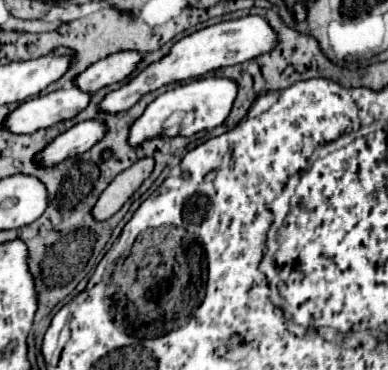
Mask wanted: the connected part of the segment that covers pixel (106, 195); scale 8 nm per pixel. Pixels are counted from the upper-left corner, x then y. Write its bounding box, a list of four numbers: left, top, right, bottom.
[92,158,154,220]

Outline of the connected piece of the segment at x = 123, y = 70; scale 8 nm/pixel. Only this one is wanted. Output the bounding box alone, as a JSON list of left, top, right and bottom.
[74,50,144,92]

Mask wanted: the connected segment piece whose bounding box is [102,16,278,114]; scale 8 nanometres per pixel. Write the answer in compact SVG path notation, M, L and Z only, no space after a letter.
M244 16L244 18L236 18L236 20L208 26L204 30L198 30L198 32L182 38L180 42L176 42L168 56L164 56L160 62L150 64L144 72L140 72L136 78L132 78L122 88L110 92L102 102L102 110L112 112L112 114L128 110L130 106L134 106L140 100L140 96L144 96L144 94L148 94L148 92L152 92L168 82L188 80L188 78L202 76L210 70L242 64L242 62L252 60L256 56L268 54L276 46L278 46L278 34L270 26L270 22L262 16Z

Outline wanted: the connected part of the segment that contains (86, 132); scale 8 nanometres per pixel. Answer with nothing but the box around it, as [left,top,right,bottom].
[36,118,108,166]

